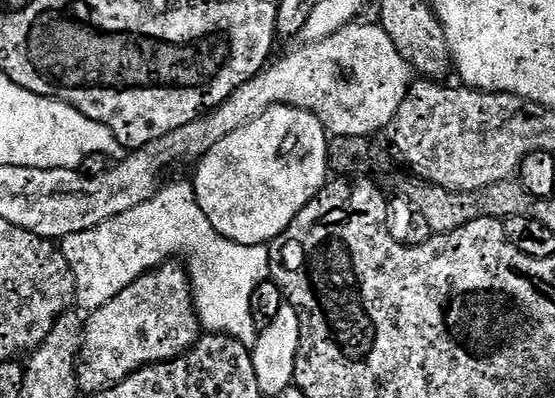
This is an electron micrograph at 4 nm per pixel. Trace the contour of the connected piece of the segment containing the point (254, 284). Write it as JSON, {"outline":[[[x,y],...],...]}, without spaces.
{"outline":[[[165,183],[156,195],[134,206],[134,210],[126,210],[126,214],[118,214],[90,230],[65,236],[62,251],[76,279],[75,303],[81,304],[81,309],[95,310],[106,306],[138,277],[161,264],[169,263],[173,258],[179,258],[188,273],[188,279],[192,281],[192,301],[196,304],[196,315],[200,318],[201,329],[212,334],[235,336],[249,346],[256,343],[258,323],[256,324],[256,316],[252,313],[252,299],[255,298],[260,283],[264,279],[267,281],[270,276],[272,254],[269,245],[242,246],[218,234],[218,230],[210,226],[210,218],[206,218],[202,206],[196,200],[196,190],[191,183]]]}

